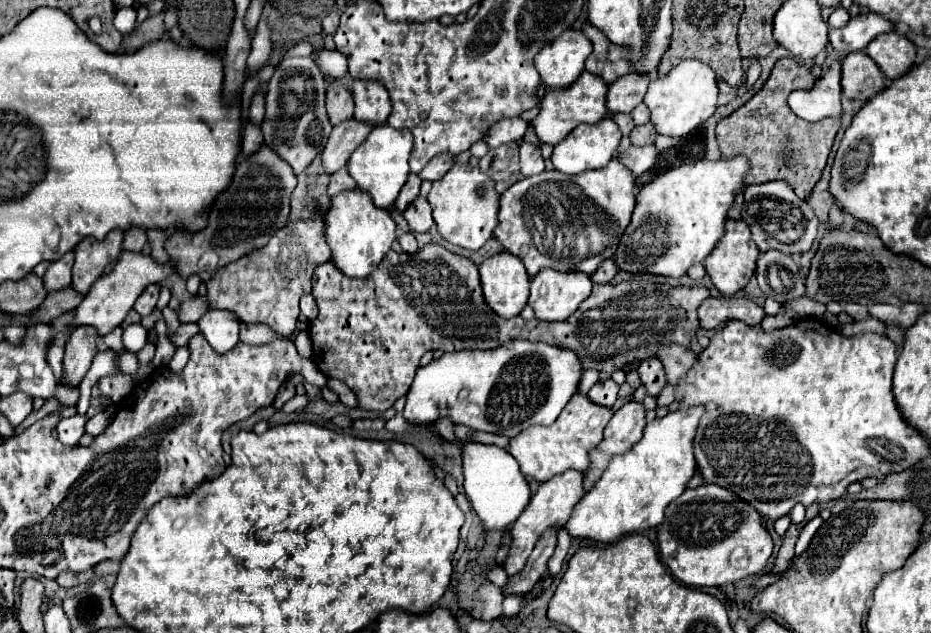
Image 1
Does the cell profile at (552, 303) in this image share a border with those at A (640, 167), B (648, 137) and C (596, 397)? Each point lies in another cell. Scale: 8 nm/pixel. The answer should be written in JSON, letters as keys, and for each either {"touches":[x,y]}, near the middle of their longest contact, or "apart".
{"A":"apart","B":"apart","C":"apart"}

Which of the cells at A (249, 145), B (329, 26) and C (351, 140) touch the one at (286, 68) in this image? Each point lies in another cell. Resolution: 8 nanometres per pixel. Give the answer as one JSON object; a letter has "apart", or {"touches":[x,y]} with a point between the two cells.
{"A":{"touches":[262,134]},"B":"apart","C":{"touches":[327,139]}}

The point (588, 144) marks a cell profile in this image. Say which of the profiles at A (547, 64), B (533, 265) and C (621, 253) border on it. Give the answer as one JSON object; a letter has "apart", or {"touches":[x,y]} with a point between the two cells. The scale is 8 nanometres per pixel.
{"A":"apart","B":{"touches":[584,170]},"C":"apart"}

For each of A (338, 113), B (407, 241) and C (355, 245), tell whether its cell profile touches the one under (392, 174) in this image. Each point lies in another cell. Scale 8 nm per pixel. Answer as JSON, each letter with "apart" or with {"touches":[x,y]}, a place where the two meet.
{"A":"apart","B":"apart","C":{"touches":[371,198]}}

